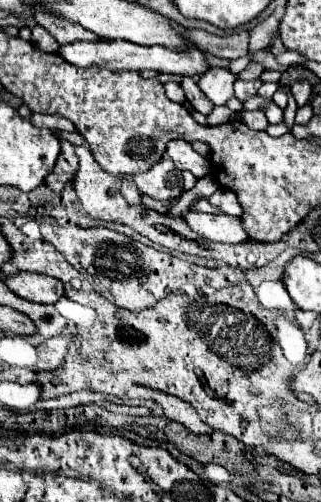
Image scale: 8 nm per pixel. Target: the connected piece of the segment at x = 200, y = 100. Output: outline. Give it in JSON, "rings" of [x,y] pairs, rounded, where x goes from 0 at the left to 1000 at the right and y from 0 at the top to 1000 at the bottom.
{"rings":[[[570,153],[564,173],[570,173],[570,181],[576,181],[583,201],[589,201],[589,205],[620,221],[620,225],[645,229],[645,225],[664,217],[664,205],[657,205],[632,185],[626,185],[626,177],[614,173],[614,165],[607,165],[601,153]]]}

